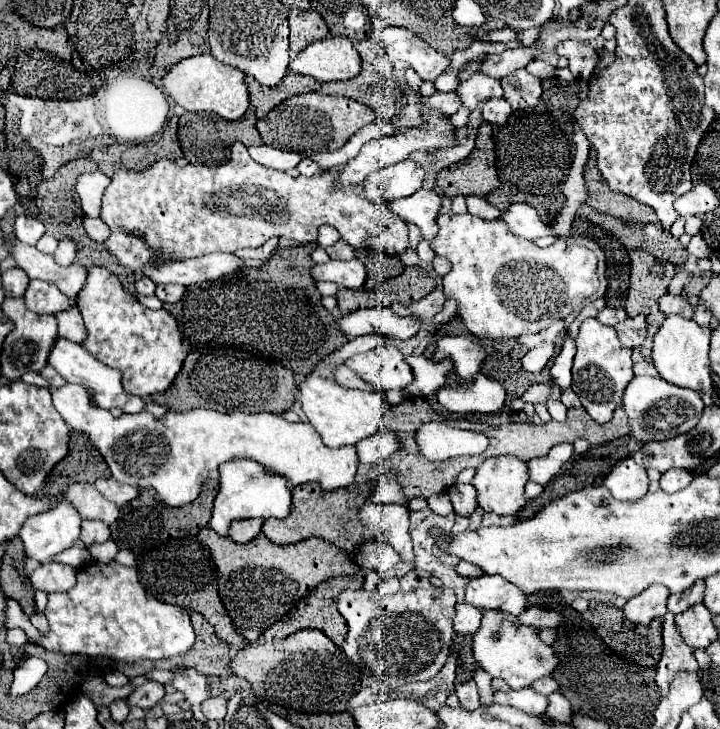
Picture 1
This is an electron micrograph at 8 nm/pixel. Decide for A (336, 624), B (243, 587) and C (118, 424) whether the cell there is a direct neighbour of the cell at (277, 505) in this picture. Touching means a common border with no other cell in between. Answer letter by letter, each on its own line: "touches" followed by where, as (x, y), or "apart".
A: apart
B: touches (217, 532)
C: touches (242, 458)

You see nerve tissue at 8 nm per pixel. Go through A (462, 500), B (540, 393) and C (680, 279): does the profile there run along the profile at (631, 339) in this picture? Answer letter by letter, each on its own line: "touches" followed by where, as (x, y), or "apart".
A: apart
B: apart
C: apart

